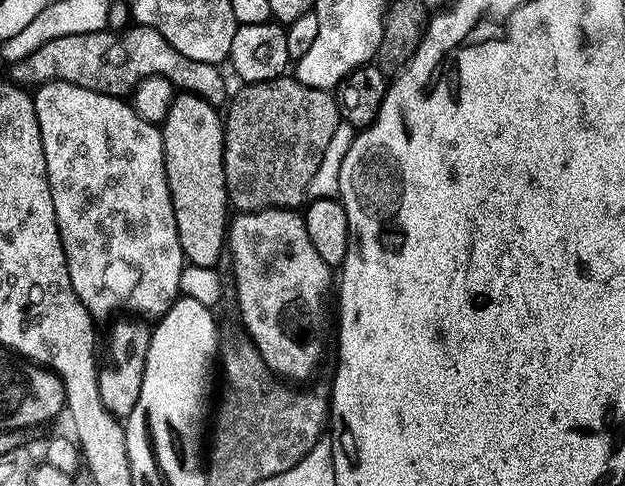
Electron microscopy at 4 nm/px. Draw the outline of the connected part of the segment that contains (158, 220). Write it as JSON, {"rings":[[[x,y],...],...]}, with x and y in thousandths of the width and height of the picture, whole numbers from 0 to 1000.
{"rings":[[[83,167],[64,177],[51,202],[75,327],[88,451],[120,607],[152,656],[194,646],[256,656],[282,623],[291,601],[290,568],[299,556],[264,358],[256,263],[222,239],[205,206],[139,187],[139,179],[120,171]]]}

